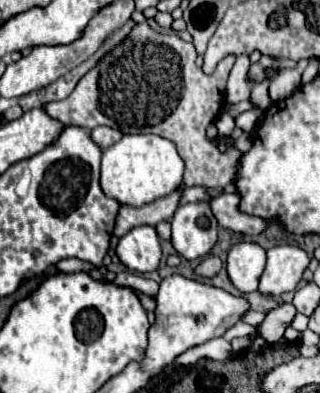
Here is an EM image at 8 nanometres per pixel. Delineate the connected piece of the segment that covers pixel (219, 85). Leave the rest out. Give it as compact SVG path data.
M183 19L173 21L173 31L175 33L159 33L149 23L135 23L131 33L113 51L109 51L93 69L89 69L81 77L81 81L77 83L77 87L73 89L73 93L67 99L47 105L47 113L53 119L59 119L67 125L81 127L85 131L91 131L97 125L105 125L105 127L111 127L111 129L119 129L125 135L131 135L131 133L161 135L161 137L175 143L181 159L185 161L185 177L183 177L185 187L201 185L201 187L223 189L223 187L235 183L243 153L239 149L231 149L231 151L221 153L207 139L205 129L207 129L209 123L217 121L217 117L221 115L221 109L225 105L227 75L229 75L229 71L235 63L235 55L227 55L215 67L215 71L211 75L205 75L203 69L195 65L197 55L195 55L193 43L187 43L177 35L177 31L183 31L183 29L185 29Z

